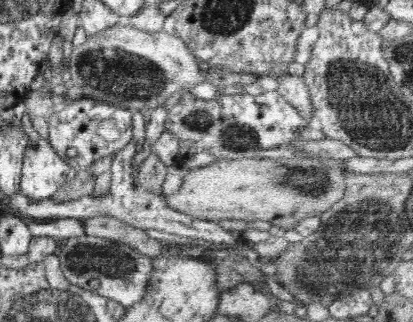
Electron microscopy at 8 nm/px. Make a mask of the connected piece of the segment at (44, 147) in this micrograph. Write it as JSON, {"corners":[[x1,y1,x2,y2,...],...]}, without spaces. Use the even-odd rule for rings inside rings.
{"corners":[[23,128,28,135,28,146,24,151,21,170,21,192,30,200,51,198,64,184,73,177,73,168,62,160,40,134,32,128]]}

